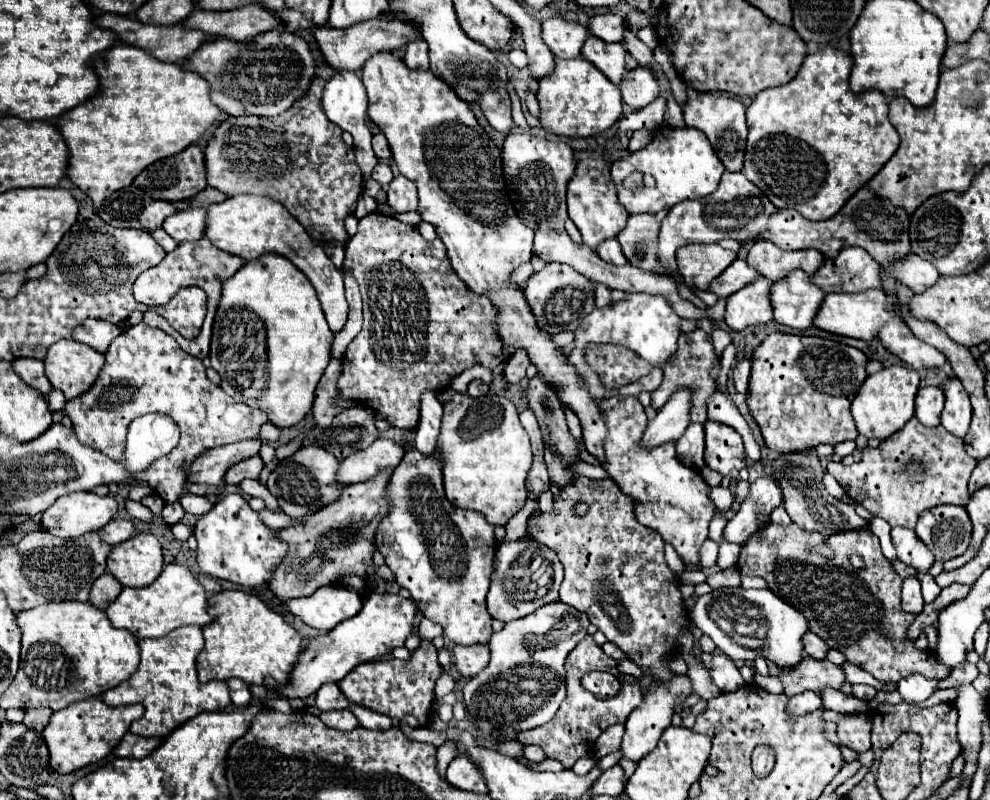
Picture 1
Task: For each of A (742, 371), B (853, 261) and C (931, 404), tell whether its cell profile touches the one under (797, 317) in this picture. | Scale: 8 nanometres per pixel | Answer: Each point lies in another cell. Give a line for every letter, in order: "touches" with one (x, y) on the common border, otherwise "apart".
A: apart
B: touches (815, 285)
C: apart

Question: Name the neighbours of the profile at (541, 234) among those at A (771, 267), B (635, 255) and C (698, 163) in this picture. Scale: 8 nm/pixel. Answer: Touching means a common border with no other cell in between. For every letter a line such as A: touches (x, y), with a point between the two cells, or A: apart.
A: apart
B: touches (645, 270)
C: apart

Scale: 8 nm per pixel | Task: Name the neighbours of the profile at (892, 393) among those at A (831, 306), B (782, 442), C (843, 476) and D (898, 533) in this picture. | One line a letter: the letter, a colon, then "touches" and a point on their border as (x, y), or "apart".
A: touches (911, 367)
B: touches (851, 403)
C: touches (899, 429)
D: apart

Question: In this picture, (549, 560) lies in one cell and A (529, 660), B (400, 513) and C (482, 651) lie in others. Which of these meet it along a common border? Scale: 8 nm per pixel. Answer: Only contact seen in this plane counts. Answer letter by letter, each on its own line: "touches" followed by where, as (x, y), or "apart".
A: touches (532, 612)
B: touches (489, 583)
C: apart

